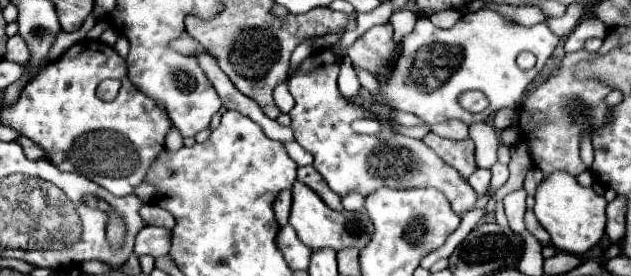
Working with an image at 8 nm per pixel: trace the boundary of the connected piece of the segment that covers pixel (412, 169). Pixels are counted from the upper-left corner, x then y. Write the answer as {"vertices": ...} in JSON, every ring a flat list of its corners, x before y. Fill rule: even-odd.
{"vertices":[[333,47,329,49,321,49,315,51,313,55,309,55,291,75,289,75,289,91,295,97,295,107,291,109,291,129,295,131,295,139,297,143,309,151,313,155,313,167,321,173,321,177,327,181,327,185,341,197,349,195,349,193,359,193,363,197,375,193,381,187,391,187,391,189,417,189,417,187,433,187,437,191,441,191,449,203,451,209,463,217,477,201,477,193,459,177,459,173,455,173,455,169,451,169,447,163,439,161,439,157,435,157,435,153,431,149,427,149,427,145,423,145,423,141,419,139,409,139,403,135,393,133,393,123,389,121,381,121,383,131,377,135,359,135,353,133,351,129,351,121,355,119,363,119,363,117,371,117,377,119,371,111,365,111,359,105,349,103,347,99,341,97,339,89,337,89,337,73,339,73,339,65,341,65,341,57,337,55,337,51]]}

